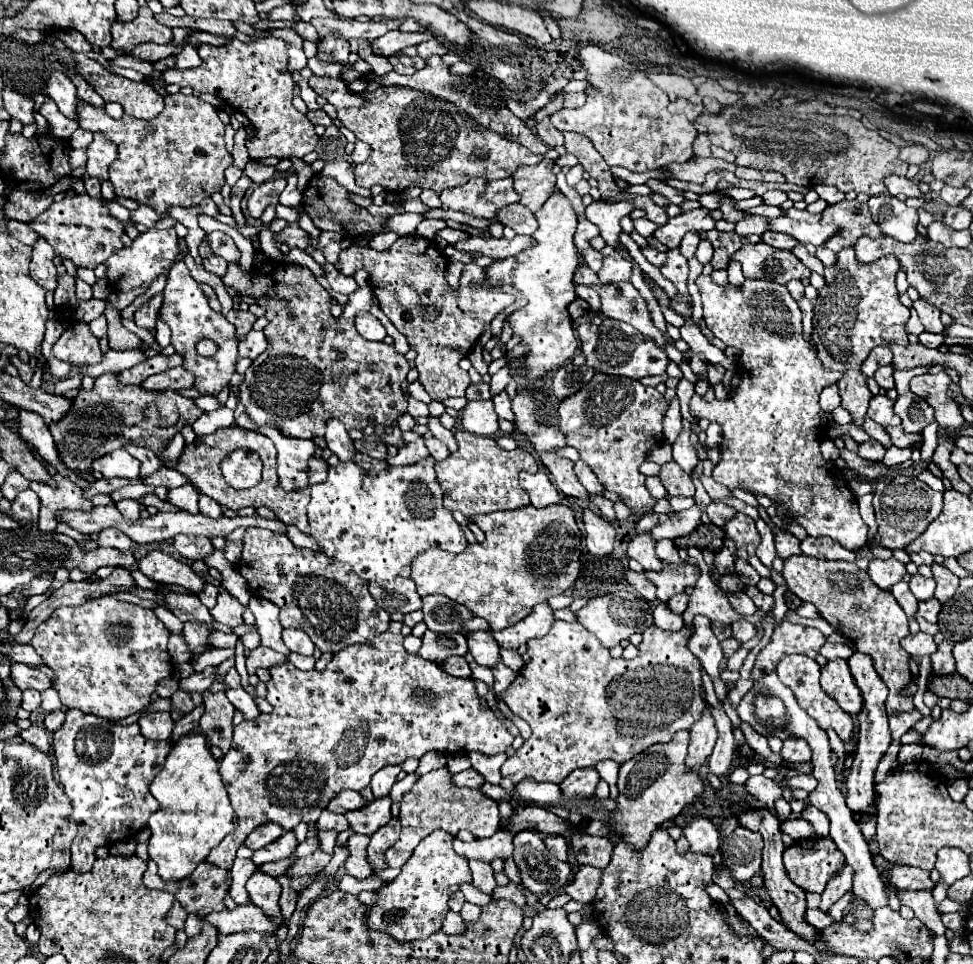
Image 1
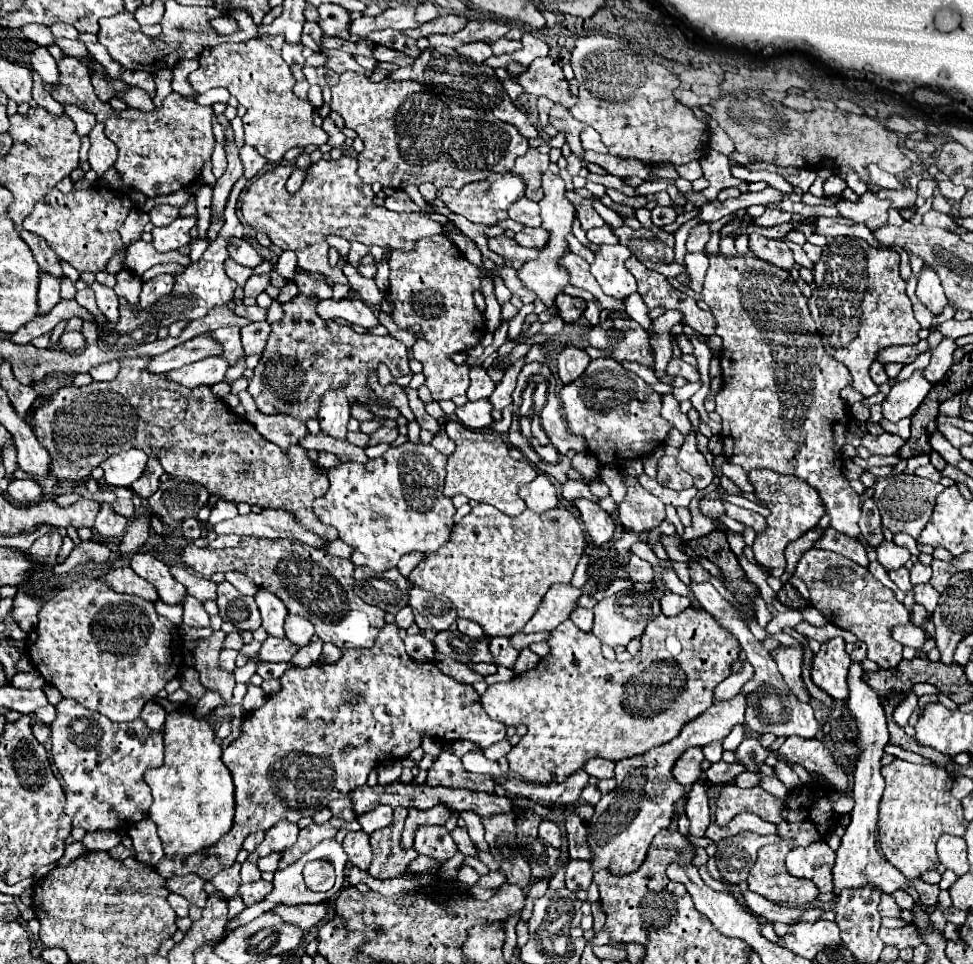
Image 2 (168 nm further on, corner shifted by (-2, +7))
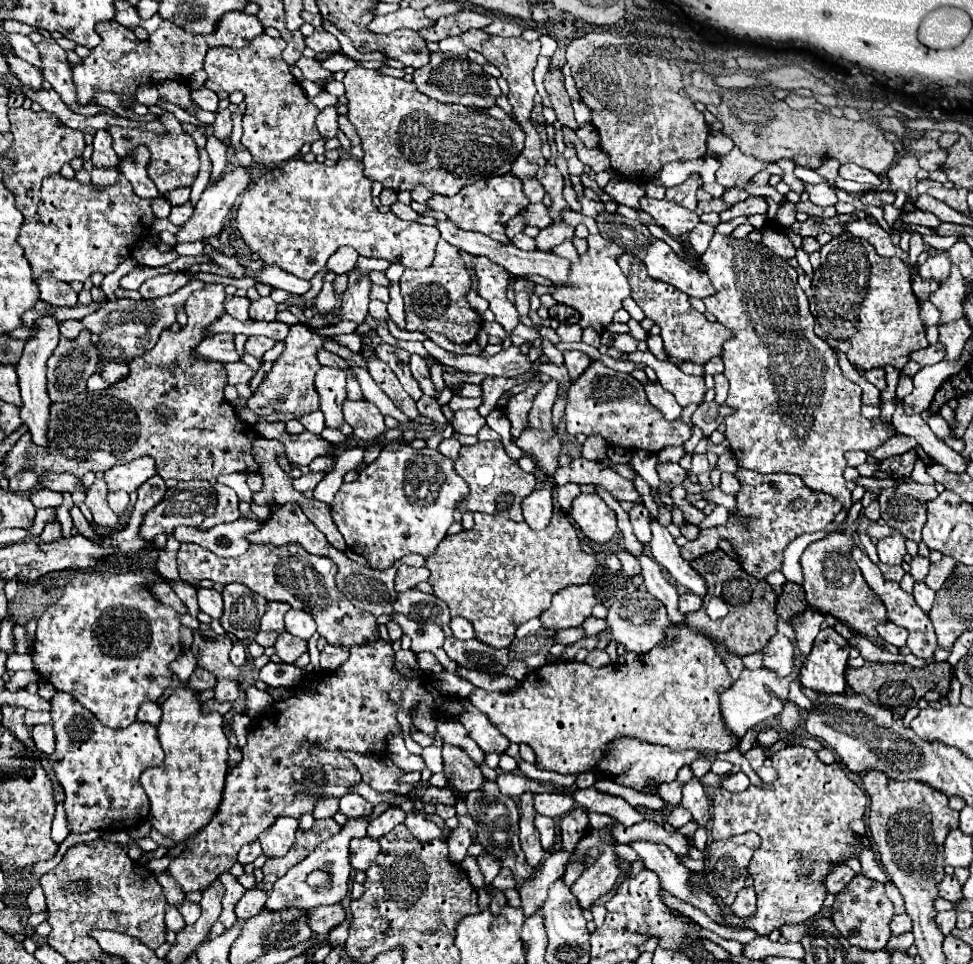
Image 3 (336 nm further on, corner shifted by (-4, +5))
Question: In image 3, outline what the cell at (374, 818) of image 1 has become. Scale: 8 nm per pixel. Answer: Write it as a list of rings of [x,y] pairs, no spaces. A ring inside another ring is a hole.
[[[390,807],[380,817],[376,817],[376,819],[370,821],[370,825],[368,825],[368,837],[378,839],[378,837],[386,835],[388,831],[392,831],[404,819],[406,819],[406,813],[400,807]]]

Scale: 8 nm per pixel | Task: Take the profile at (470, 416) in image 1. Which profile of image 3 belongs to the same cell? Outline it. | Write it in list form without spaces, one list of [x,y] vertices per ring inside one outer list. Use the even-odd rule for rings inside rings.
[[[466,409],[466,411],[458,411],[450,423],[454,431],[462,435],[478,435],[478,431],[486,425],[486,419],[476,409]]]

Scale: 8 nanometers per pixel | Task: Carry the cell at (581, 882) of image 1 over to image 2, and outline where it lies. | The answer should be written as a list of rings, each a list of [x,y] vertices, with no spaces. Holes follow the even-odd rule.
[[[570,861],[566,865],[566,887],[570,891],[578,891],[578,889],[588,889],[592,883],[592,869],[590,869],[590,861]]]

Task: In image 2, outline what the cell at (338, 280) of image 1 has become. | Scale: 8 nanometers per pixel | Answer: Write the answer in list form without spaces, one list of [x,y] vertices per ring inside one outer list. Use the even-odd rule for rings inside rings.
[[[342,155],[338,161],[320,159],[311,164],[305,171],[304,183],[294,194],[288,193],[284,187],[292,171],[294,165],[278,165],[256,175],[242,195],[240,215],[250,227],[264,231],[274,245],[284,251],[294,251],[300,269],[324,273],[334,283],[346,283],[344,273],[328,265],[330,247],[326,235],[340,235],[348,241],[378,245],[390,251],[412,251],[422,237],[442,233],[442,227],[422,213],[392,213],[386,207],[376,207],[372,187],[356,175],[354,157]]]

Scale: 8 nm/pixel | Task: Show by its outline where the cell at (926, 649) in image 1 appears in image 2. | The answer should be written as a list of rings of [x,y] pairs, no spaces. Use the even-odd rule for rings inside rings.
[[[906,623],[906,625],[896,625],[896,627],[892,629],[892,637],[894,637],[898,643],[902,643],[902,645],[906,645],[906,647],[914,647],[914,649],[920,649],[920,647],[926,643],[924,631],[918,629],[918,627],[914,627],[914,625],[910,625],[910,623]]]

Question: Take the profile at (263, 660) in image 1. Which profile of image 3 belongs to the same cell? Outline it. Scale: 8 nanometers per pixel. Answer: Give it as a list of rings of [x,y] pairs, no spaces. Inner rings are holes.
[[[280,633],[278,639],[276,639],[276,655],[284,661],[284,663],[294,663],[308,647],[306,647],[306,641],[290,635],[290,633]]]

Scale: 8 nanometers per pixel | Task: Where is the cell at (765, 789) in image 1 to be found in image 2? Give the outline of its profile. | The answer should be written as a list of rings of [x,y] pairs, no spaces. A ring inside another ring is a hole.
[[[744,771],[744,773],[740,773],[740,775],[734,779],[734,783],[736,783],[738,787],[742,787],[742,789],[746,789],[746,787],[756,787],[756,785],[758,785],[758,773]]]

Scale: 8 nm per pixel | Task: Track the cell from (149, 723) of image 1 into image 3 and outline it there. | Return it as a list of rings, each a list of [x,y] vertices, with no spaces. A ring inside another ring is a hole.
[[[144,703],[136,715],[138,721],[146,721],[146,723],[152,723],[154,727],[160,723],[162,719],[162,709],[158,703]]]

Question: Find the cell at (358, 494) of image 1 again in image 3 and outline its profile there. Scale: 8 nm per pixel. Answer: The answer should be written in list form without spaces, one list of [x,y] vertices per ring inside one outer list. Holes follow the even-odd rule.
[[[386,443],[376,461],[360,471],[358,479],[352,483],[342,483],[334,495],[330,515],[346,539],[348,549],[362,555],[370,567],[388,569],[404,555],[418,553],[422,557],[432,555],[438,543],[446,537],[450,525],[454,523],[456,505],[468,495],[468,485],[460,475],[454,473],[454,463],[436,449],[412,449],[406,443]]]

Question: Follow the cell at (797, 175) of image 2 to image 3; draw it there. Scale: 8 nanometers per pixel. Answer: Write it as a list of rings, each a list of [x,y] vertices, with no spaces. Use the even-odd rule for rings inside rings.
[[[806,183],[804,187],[806,187],[806,193],[810,195],[810,201],[816,203],[816,205],[826,207],[826,205],[836,205],[838,203],[836,193],[834,193],[834,189],[828,187],[828,183],[820,183],[820,185],[808,185]]]

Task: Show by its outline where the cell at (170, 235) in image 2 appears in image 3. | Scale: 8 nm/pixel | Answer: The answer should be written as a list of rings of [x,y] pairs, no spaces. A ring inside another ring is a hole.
[[[236,167],[234,171],[224,173],[218,183],[210,185],[194,207],[192,217],[178,229],[176,243],[198,241],[216,235],[224,227],[228,211],[234,207],[236,197],[246,189],[248,181],[250,173],[246,169],[242,171],[242,167]]]

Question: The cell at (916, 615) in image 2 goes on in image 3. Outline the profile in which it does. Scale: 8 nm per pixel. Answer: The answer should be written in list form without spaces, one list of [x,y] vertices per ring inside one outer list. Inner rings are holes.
[[[852,547],[852,557],[854,561],[858,563],[858,567],[862,569],[862,575],[864,579],[868,581],[868,585],[874,589],[874,593],[882,599],[882,603],[886,605],[886,615],[888,615],[888,621],[892,621],[894,625],[900,625],[904,629],[908,629],[908,647],[910,651],[916,655],[916,657],[922,657],[922,659],[930,659],[938,647],[936,643],[936,633],[934,633],[934,627],[932,627],[932,621],[928,619],[928,613],[924,613],[920,609],[920,605],[914,601],[914,597],[910,593],[904,593],[900,589],[898,583],[892,583],[892,581],[886,581],[878,569],[878,565],[874,565],[870,561],[870,557],[860,549],[860,547]]]

